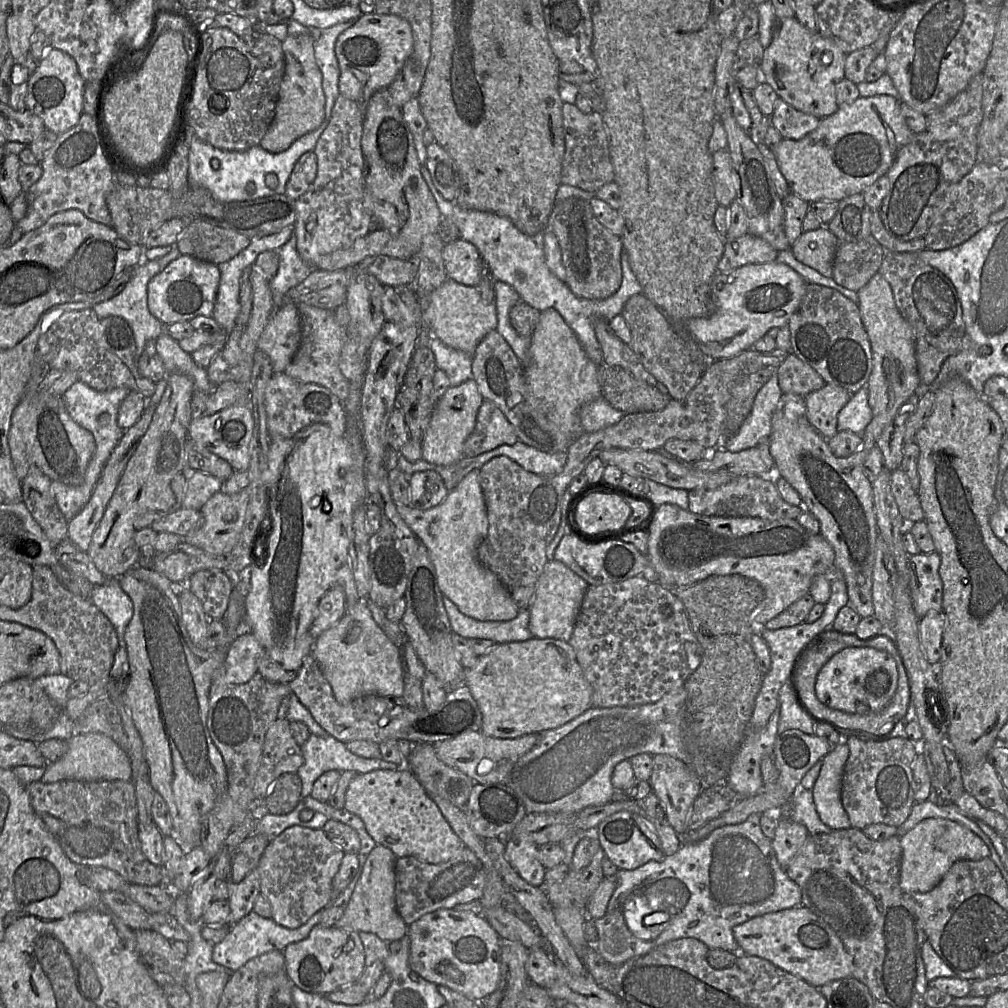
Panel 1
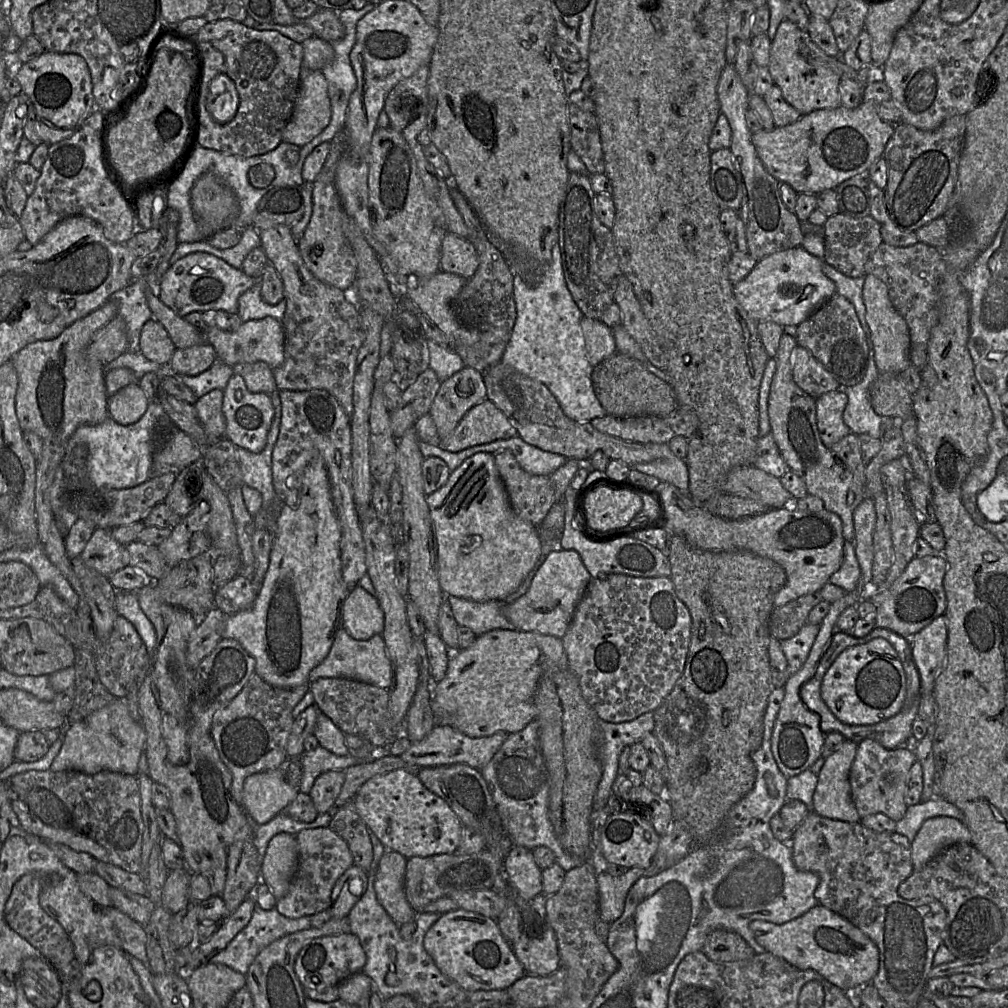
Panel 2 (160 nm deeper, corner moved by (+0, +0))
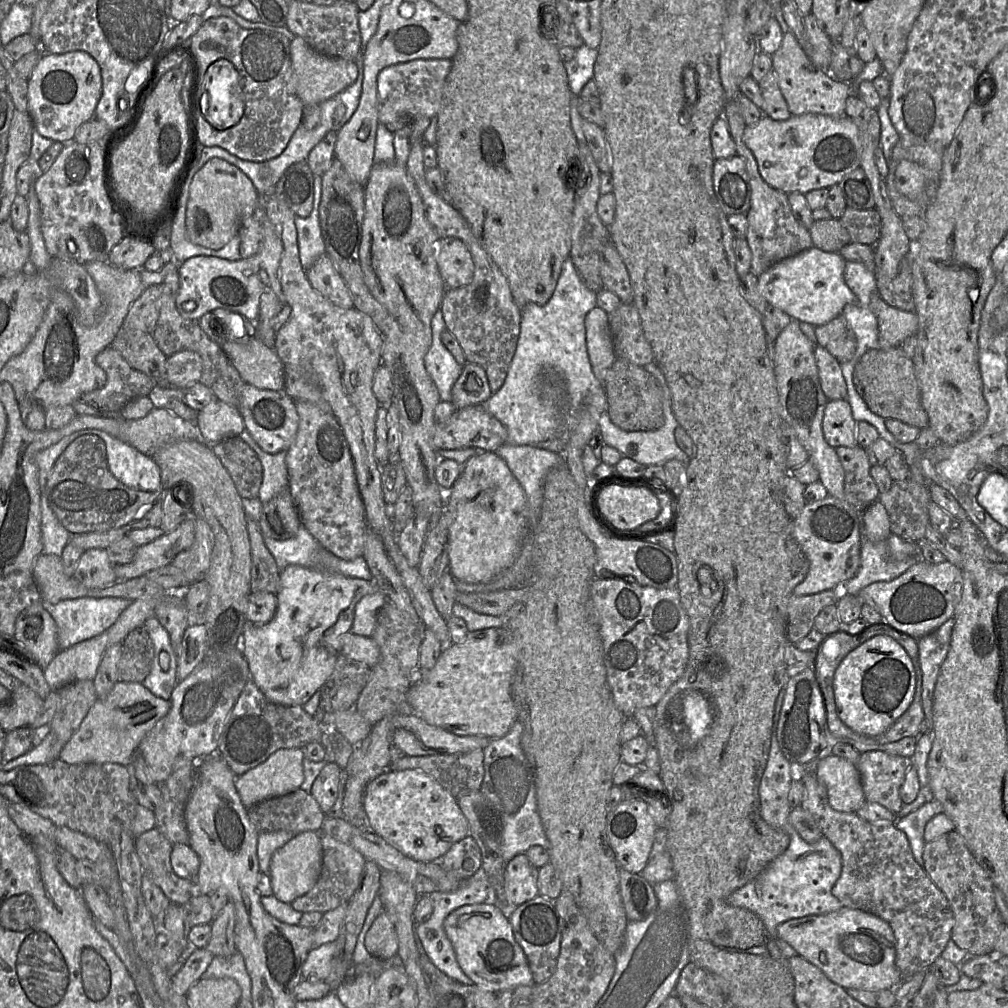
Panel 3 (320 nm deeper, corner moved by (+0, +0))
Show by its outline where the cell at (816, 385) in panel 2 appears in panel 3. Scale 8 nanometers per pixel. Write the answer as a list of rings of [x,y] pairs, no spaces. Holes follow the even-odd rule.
[[[815,345],[814,357],[821,389],[828,400],[847,400],[847,386],[840,362],[824,347]]]

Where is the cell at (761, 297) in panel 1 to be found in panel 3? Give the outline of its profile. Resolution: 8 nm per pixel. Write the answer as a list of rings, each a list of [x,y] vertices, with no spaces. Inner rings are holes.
[[[812,246],[764,271],[757,277],[757,289],[768,305],[784,311],[792,320],[819,326],[842,314],[844,306],[855,301],[844,280],[845,265],[839,252],[825,252]]]

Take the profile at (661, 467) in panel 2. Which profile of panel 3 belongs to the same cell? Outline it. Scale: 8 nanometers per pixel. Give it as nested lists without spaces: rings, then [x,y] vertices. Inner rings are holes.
[[[654,361],[643,366],[643,368],[656,378],[661,387],[663,394],[663,426],[653,431],[624,431],[611,422],[607,413],[602,413],[599,419],[599,432],[602,434],[604,444],[616,449],[621,453],[622,457],[632,459],[646,467],[664,465],[670,460],[677,460],[687,465],[690,458],[679,448],[675,440],[675,430],[679,424],[673,414],[671,397],[666,379],[661,369]]]

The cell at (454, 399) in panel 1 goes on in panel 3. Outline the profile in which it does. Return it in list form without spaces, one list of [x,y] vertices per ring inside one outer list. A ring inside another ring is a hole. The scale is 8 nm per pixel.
[[[467,362],[452,387],[451,403],[456,409],[480,405],[492,395],[485,370]]]

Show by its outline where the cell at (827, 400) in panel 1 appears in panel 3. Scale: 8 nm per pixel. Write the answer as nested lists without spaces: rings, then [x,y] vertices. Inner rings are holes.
[[[828,400],[825,406],[822,431],[826,442],[833,448],[857,446],[856,421],[847,400]]]

